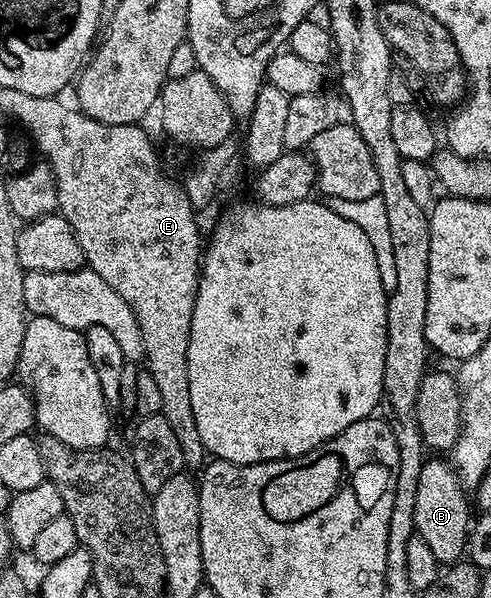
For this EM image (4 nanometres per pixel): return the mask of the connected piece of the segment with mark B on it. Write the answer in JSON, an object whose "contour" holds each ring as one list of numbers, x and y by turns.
{"contour":[[424,461,421,477,417,480,415,533,418,538,425,540,425,544,429,544,429,548,433,548,433,556,437,556,441,564,454,564,464,557,473,525,470,505,468,491,459,481,459,475,450,461]]}

